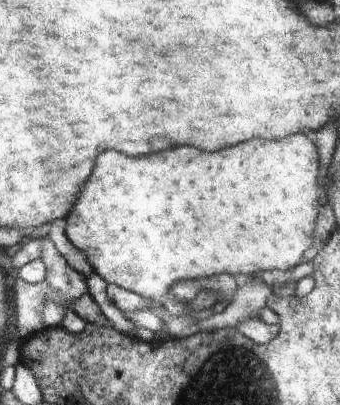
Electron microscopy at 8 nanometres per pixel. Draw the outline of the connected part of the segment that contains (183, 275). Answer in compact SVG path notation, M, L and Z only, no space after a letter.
M291 136L291 140L249 140L237 144L235 148L227 148L223 152L201 152L197 148L173 148L171 152L159 152L159 156L147 158L129 158L119 152L107 150L99 156L99 168L95 168L95 176L91 176L91 184L87 184L87 192L83 192L83 200L75 204L75 212L67 218L66 235L80 248L90 260L95 273L102 276L108 284L113 283L125 290L134 292L145 298L154 298L160 302L179 283L197 278L209 278L223 272L237 274L255 274L263 270L289 270L303 262L303 252L313 244L313 230L317 226L317 216L321 210L321 182L319 182L319 152L315 144L307 136Z

